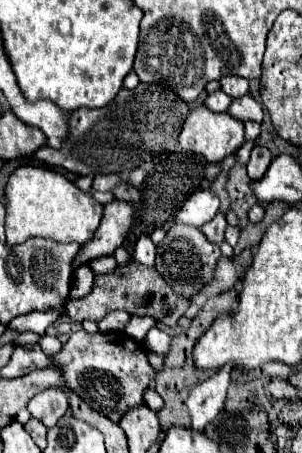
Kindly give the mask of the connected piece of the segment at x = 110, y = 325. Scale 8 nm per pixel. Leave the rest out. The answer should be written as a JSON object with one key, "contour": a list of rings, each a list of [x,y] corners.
{"contour":[[[111,311],[111,313],[105,315],[105,319],[99,321],[99,329],[103,333],[107,333],[107,331],[123,331],[125,325],[129,323],[129,319],[131,319],[131,315],[127,311]]]}

